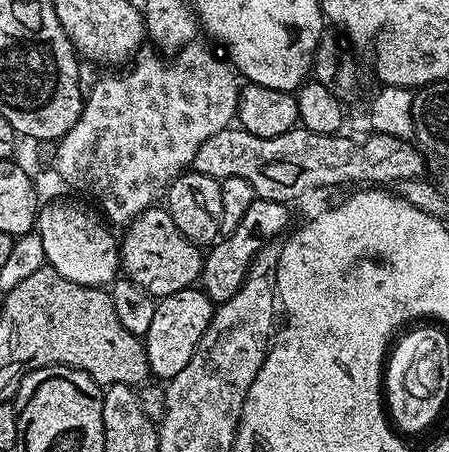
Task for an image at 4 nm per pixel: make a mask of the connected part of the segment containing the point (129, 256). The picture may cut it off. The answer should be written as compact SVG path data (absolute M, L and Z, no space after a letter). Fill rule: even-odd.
M168 208L145 209L134 221L129 222L124 233L125 238L122 236L119 241L119 265L124 276L139 283L143 291L160 299L198 284L202 250L185 238L179 227L175 227L175 219L171 219Z

